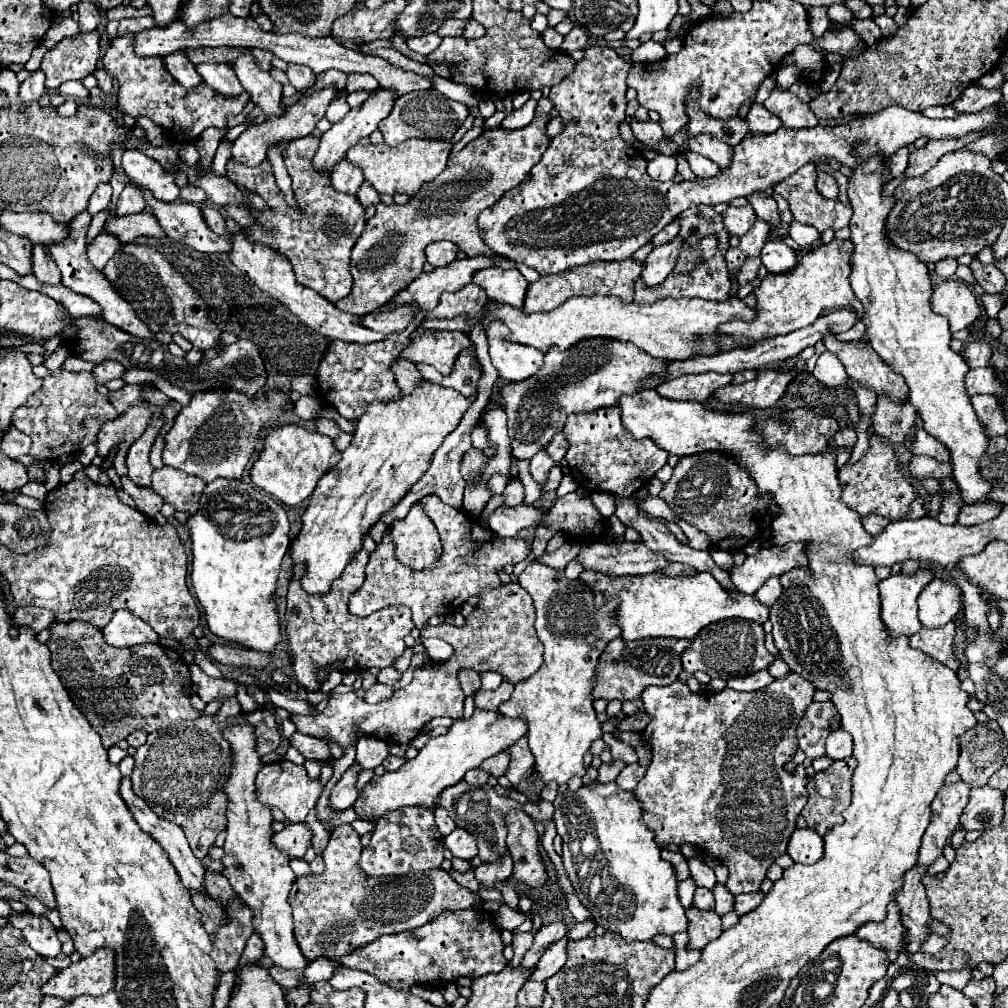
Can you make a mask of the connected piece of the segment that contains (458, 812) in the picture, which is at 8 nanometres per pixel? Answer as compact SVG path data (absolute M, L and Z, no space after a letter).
M458 782L458 784L450 786L442 794L442 798L438 798L438 806L444 808L444 810L448 810L448 814L456 822L456 826L464 828L464 830L468 830L470 834L476 836L478 850L480 850L478 856L482 858L482 862L496 862L506 852L504 816L512 808L512 802L514 800L510 800L506 796L500 796L490 784L472 786L472 784L466 784L466 782Z

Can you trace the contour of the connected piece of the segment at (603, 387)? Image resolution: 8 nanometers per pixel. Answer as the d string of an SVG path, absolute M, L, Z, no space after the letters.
M604 338L580 342L566 352L552 348L544 356L544 368L538 374L522 382L510 382L498 392L498 406L502 406L508 416L508 432L514 458L530 460L552 440L554 434L564 428L568 414L618 406L618 400L624 394L630 396L642 392L644 380L668 380L668 364L670 360L652 358L630 342Z

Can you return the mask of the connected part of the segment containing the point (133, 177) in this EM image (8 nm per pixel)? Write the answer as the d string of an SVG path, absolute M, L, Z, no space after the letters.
M136 148L126 150L122 154L122 166L130 182L134 182L136 186L148 188L156 200L162 200L162 202L178 200L180 188L174 184L174 178L166 170L162 170L158 162L154 162L140 150Z

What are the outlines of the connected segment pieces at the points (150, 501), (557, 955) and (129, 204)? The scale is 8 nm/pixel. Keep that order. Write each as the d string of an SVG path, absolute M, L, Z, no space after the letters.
M122 478L122 488L136 500L136 508L142 510L142 514L154 518L154 514L160 512L164 500L162 500L162 496L156 494L152 488L134 486L134 482L130 482L130 478Z
M562 938L560 942L556 942L556 944L552 944L544 954L542 954L542 958L540 958L540 962L536 964L536 970L532 972L532 976L530 976L530 980L540 980L540 982L544 982L546 978L550 978L550 976L554 976L564 964L566 964L566 944L568 944L568 940L566 938Z
M126 186L120 194L118 200L118 208L116 208L116 216L128 216L128 214L138 214L146 208L146 202L142 198L142 194L138 192L138 188L134 186Z

